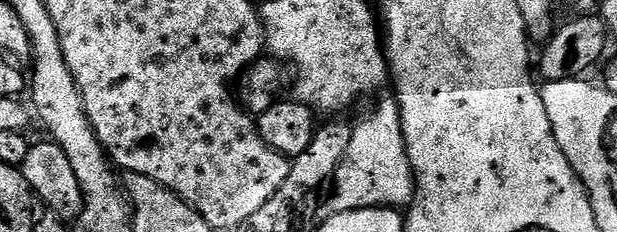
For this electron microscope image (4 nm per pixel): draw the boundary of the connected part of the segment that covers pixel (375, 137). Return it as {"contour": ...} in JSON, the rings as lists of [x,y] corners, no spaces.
{"contour":[[[389,98],[377,108],[366,124],[357,124],[347,146],[347,154],[337,167],[337,193],[330,198],[333,212],[350,212],[364,208],[404,209],[413,203],[415,181],[413,167],[405,149],[401,110],[396,99]]]}

